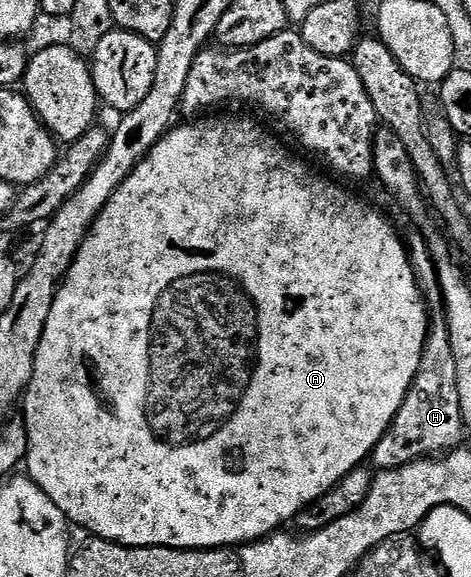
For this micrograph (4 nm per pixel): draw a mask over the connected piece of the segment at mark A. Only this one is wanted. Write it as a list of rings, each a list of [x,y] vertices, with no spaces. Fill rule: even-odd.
[[[205,116],[205,117],[202,117],[202,118],[201,118],[201,119],[200,119],[200,120],[189,120],[189,121],[186,121],[186,122],[189,122],[189,123],[187,123],[187,124],[186,124],[186,126],[180,126],[180,124],[177,124],[177,125],[174,125],[174,126],[173,126],[173,127],[172,127],[172,129],[170,129],[170,131],[169,131],[169,133],[168,133],[168,134],[166,134],[166,135],[165,135],[165,137],[163,137],[163,138],[161,138],[161,139],[160,139],[160,140],[159,140],[159,141],[158,141],[158,142],[156,142],[156,144],[155,144],[155,145],[153,145],[153,147],[152,147],[152,148],[151,148],[151,152],[150,152],[150,153],[149,153],[149,155],[148,155],[148,156],[147,156],[147,157],[146,157],[146,158],[145,158],[145,159],[143,159],[143,161],[141,161],[141,163],[139,163],[139,164],[138,164],[138,165],[137,165],[137,166],[136,166],[136,167],[135,167],[135,168],[134,168],[134,170],[133,170],[133,171],[131,171],[131,173],[130,173],[130,174],[129,174],[129,178],[128,178],[128,180],[126,180],[126,181],[125,181],[125,183],[123,183],[123,185],[122,185],[122,186],[121,186],[121,187],[120,187],[120,188],[118,188],[118,190],[116,190],[116,191],[115,191],[115,193],[114,193],[114,194],[113,194],[113,195],[112,195],[112,196],[110,196],[110,197],[109,197],[109,203],[107,203],[107,205],[105,205],[105,207],[103,207],[103,209],[101,209],[101,214],[100,214],[100,216],[98,216],[98,218],[97,218],[97,221],[96,221],[96,222],[94,222],[94,224],[93,224],[93,229],[92,229],[92,230],[90,230],[90,231],[89,231],[89,233],[88,233],[88,235],[87,235],[87,237],[86,237],[86,239],[85,239],[85,242],[84,242],[84,244],[83,244],[83,245],[82,245],[82,246],[81,246],[81,251],[79,251],[79,253],[77,253],[77,255],[75,255],[75,257],[74,257],[74,258],[73,258],[73,263],[71,263],[71,264],[70,264],[70,265],[69,265],[69,273],[68,273],[68,274],[66,274],[66,275],[65,275],[65,277],[64,277],[64,279],[63,279],[63,281],[62,281],[62,282],[61,282],[61,283],[60,283],[60,286],[59,286],[59,289],[58,289],[58,292],[57,292],[57,294],[56,294],[56,296],[55,296],[55,297],[54,297],[54,298],[53,298],[53,302],[52,302],[52,306],[51,306],[51,312],[49,312],[49,313],[48,313],[48,318],[47,318],[47,323],[45,323],[45,325],[44,325],[44,330],[43,330],[43,334],[41,334],[41,336],[40,336],[40,340],[39,340],[39,344],[38,344],[38,345],[37,345],[37,346],[36,346],[36,354],[35,354],[35,356],[34,356],[34,357],[33,357],[33,374],[32,374],[32,376],[31,376],[31,377],[30,377],[30,378],[29,378],[29,385],[28,385],[28,386],[26,386],[26,387],[25,387],[25,389],[24,389],[24,391],[23,391],[23,398],[24,398],[24,397],[25,397],[25,415],[23,415],[23,421],[24,421],[24,424],[25,424],[25,431],[26,431],[26,432],[27,432],[27,436],[28,436],[28,437],[29,437],[29,451],[28,451],[28,452],[26,452],[26,454],[25,454],[25,461],[24,461],[24,465],[25,465],[25,466],[26,466],[26,467],[28,467],[28,466],[29,466],[29,470],[27,470],[27,474],[28,474],[28,477],[30,477],[30,478],[32,478],[32,479],[33,479],[33,483],[34,483],[34,484],[35,484],[35,485],[37,485],[37,487],[38,487],[38,488],[40,488],[40,489],[41,489],[41,491],[43,491],[43,492],[44,492],[44,494],[45,494],[45,495],[47,495],[47,497],[48,497],[48,498],[49,498],[49,499],[50,499],[50,500],[52,500],[52,501],[53,501],[53,502],[54,502],[54,504],[55,504],[55,505],[56,505],[56,506],[58,506],[58,508],[60,508],[60,509],[61,509],[61,511],[62,511],[62,512],[63,512],[63,513],[65,513],[65,517],[66,517],[66,519],[68,519],[68,521],[69,521],[69,522],[70,522],[70,523],[73,523],[73,522],[78,522],[78,524],[79,524],[79,525],[81,525],[81,526],[82,526],[82,528],[83,528],[83,529],[85,529],[85,530],[89,530],[89,531],[85,531],[85,532],[88,532],[88,533],[89,533],[89,534],[90,534],[90,535],[93,535],[93,536],[96,536],[96,537],[98,537],[98,538],[106,538],[106,539],[107,539],[107,540],[108,540],[108,541],[113,541],[113,542],[118,542],[118,543],[119,543],[119,545],[123,545],[123,546],[170,546],[170,547],[171,547],[171,548],[175,548],[175,549],[195,549],[195,550],[211,550],[211,549],[219,549],[219,548],[221,548],[221,547],[228,547],[228,548],[237,548],[237,547],[240,547],[240,546],[241,546],[241,545],[242,545],[242,544],[248,544],[248,543],[250,543],[250,542],[256,542],[256,541],[257,541],[257,539],[258,539],[258,538],[267,538],[267,537],[269,537],[269,535],[270,535],[270,534],[272,534],[272,533],[274,533],[274,532],[277,532],[277,531],[280,531],[280,530],[281,530],[281,529],[282,529],[282,527],[284,527],[284,526],[281,526],[281,525],[283,525],[283,524],[284,524],[284,522],[289,522],[289,523],[292,523],[292,522],[293,522],[293,521],[294,521],[294,519],[296,519],[296,516],[297,516],[297,514],[298,514],[298,512],[299,512],[299,511],[301,511],[301,510],[305,510],[305,509],[307,509],[307,507],[309,507],[309,506],[310,506],[310,505],[311,505],[311,504],[312,504],[312,503],[313,503],[313,502],[314,502],[314,501],[315,501],[315,500],[319,500],[319,499],[320,499],[320,498],[322,498],[322,496],[324,496],[324,494],[325,494],[325,492],[326,492],[326,490],[329,490],[329,489],[331,489],[331,487],[333,487],[333,486],[337,486],[337,485],[338,485],[338,484],[339,484],[339,480],[343,480],[343,476],[347,476],[347,475],[348,475],[348,474],[350,474],[350,473],[351,473],[351,472],[352,472],[352,471],[353,471],[353,470],[356,470],[356,469],[358,469],[358,467],[360,467],[360,466],[361,466],[361,465],[362,465],[362,463],[364,463],[364,462],[361,462],[361,461],[363,461],[363,460],[364,460],[364,458],[365,458],[365,461],[366,461],[366,459],[368,459],[368,458],[369,458],[369,457],[370,457],[370,455],[372,455],[372,453],[373,453],[373,450],[374,450],[374,449],[375,449],[375,448],[376,448],[376,447],[377,447],[377,445],[378,445],[378,444],[379,444],[379,440],[380,440],[380,439],[381,439],[381,437],[382,437],[382,436],[384,436],[384,434],[385,434],[385,433],[386,433],[386,432],[387,432],[387,428],[388,428],[388,427],[389,427],[389,426],[390,426],[390,425],[391,425],[391,423],[392,423],[392,422],[393,422],[393,418],[394,418],[394,416],[395,416],[395,415],[397,415],[397,413],[398,413],[398,412],[399,412],[399,408],[400,408],[400,407],[401,407],[401,405],[402,405],[402,404],[403,404],[403,400],[404,400],[404,399],[405,399],[405,397],[406,397],[406,396],[407,396],[407,392],[408,392],[408,391],[409,391],[409,389],[411,389],[411,388],[412,388],[412,386],[413,386],[413,381],[414,381],[414,380],[415,380],[415,378],[416,378],[416,376],[417,376],[417,370],[418,370],[418,369],[419,369],[419,368],[420,368],[420,362],[421,362],[421,357],[422,357],[422,356],[423,356],[423,354],[424,354],[424,348],[425,348],[425,340],[426,340],[426,338],[427,338],[427,336],[428,336],[428,334],[429,334],[429,328],[430,328],[430,321],[431,321],[431,316],[430,316],[430,314],[429,314],[429,315],[428,315],[428,314],[427,314],[427,313],[426,313],[426,312],[425,312],[425,302],[424,302],[424,300],[423,300],[423,299],[421,299],[421,290],[420,290],[420,288],[419,288],[419,287],[417,287],[417,285],[419,285],[419,279],[418,279],[418,277],[417,277],[417,275],[416,275],[416,274],[415,274],[415,273],[414,273],[414,270],[413,270],[413,266],[412,266],[412,264],[411,264],[411,263],[410,263],[410,255],[409,255],[409,254],[408,254],[408,253],[407,253],[407,246],[404,246],[404,244],[403,244],[403,243],[401,243],[401,238],[400,238],[400,236],[399,236],[399,235],[397,235],[397,234],[396,234],[396,232],[395,232],[395,231],[393,231],[393,226],[392,226],[392,224],[391,224],[391,223],[389,223],[389,222],[388,222],[388,220],[387,220],[387,219],[385,219],[385,218],[384,218],[384,216],[383,216],[383,215],[381,215],[381,214],[380,214],[380,212],[379,212],[379,211],[377,211],[377,210],[372,210],[372,208],[371,208],[371,207],[369,207],[369,206],[368,206],[368,204],[367,204],[367,203],[365,203],[365,202],[364,202],[364,200],[363,200],[363,199],[361,199],[361,198],[356,198],[356,196],[355,196],[355,195],[353,195],[353,194],[352,194],[352,192],[351,192],[351,191],[349,191],[349,190],[344,190],[344,188],[343,188],[343,187],[341,187],[341,186],[340,186],[340,184],[339,184],[339,183],[337,183],[337,182],[332,182],[332,180],[331,180],[331,179],[329,179],[329,178],[324,178],[324,176],[323,176],[323,175],[321,175],[321,174],[316,174],[316,172],[315,172],[315,171],[313,171],[313,170],[312,170],[312,168],[311,168],[311,167],[309,167],[309,166],[308,166],[308,164],[307,164],[307,163],[305,163],[305,162],[300,162],[300,160],[299,160],[299,159],[297,159],[297,158],[292,158],[292,156],[291,156],[291,155],[289,155],[289,150],[288,150],[288,148],[287,148],[287,147],[285,147],[285,146],[284,146],[284,144],[283,144],[283,143],[281,143],[281,142],[280,142],[280,140],[279,140],[279,139],[277,139],[277,138],[272,138],[272,136],[271,136],[271,135],[269,135],[269,134],[268,134],[268,132],[267,132],[267,131],[265,131],[265,130],[264,130],[264,128],[263,128],[263,127],[261,127],[261,126],[260,126],[260,124],[259,124],[259,123],[257,123],[257,122],[252,122],[252,120],[251,120],[251,119],[249,119],[249,118],[209,118],[209,117],[213,117],[213,116]],[[85,362],[86,362],[86,363],[87,363],[87,364],[88,364],[88,365],[90,365],[90,366],[93,366],[93,367],[94,367],[94,368],[96,368],[96,369],[98,369],[98,370],[99,370],[99,374],[101,374],[101,380],[103,380],[103,386],[105,386],[105,390],[107,390],[107,392],[109,392],[109,396],[111,396],[111,398],[115,398],[115,402],[117,402],[117,408],[119,408],[119,414],[121,414],[121,428],[122,428],[122,431],[123,431],[123,433],[125,433],[125,436],[121,436],[121,437],[119,437],[119,436],[117,436],[117,437],[115,437],[115,438],[114,438],[114,439],[112,439],[112,436],[113,436],[113,434],[115,434],[115,428],[114,428],[114,427],[113,427],[113,426],[112,426],[112,425],[111,425],[111,424],[110,424],[110,421],[109,421],[109,415],[107,415],[107,412],[108,412],[108,409],[107,409],[107,408],[105,408],[105,407],[104,407],[104,404],[102,404],[102,403],[101,403],[101,402],[100,402],[100,400],[99,400],[99,398],[98,398],[98,392],[97,392],[97,391],[95,391],[95,390],[93,390],[93,389],[92,389],[92,387],[91,387],[91,386],[88,386],[88,385],[87,385],[87,384],[82,384],[82,383],[81,383],[81,382],[80,382],[80,380],[79,380],[79,379],[78,379],[78,378],[76,378],[76,377],[75,377],[75,376],[74,376],[74,375],[73,375],[73,370],[75,370],[75,369],[79,369],[79,368],[81,368],[81,367],[82,367],[82,366],[83,366],[83,365],[85,365]]]

